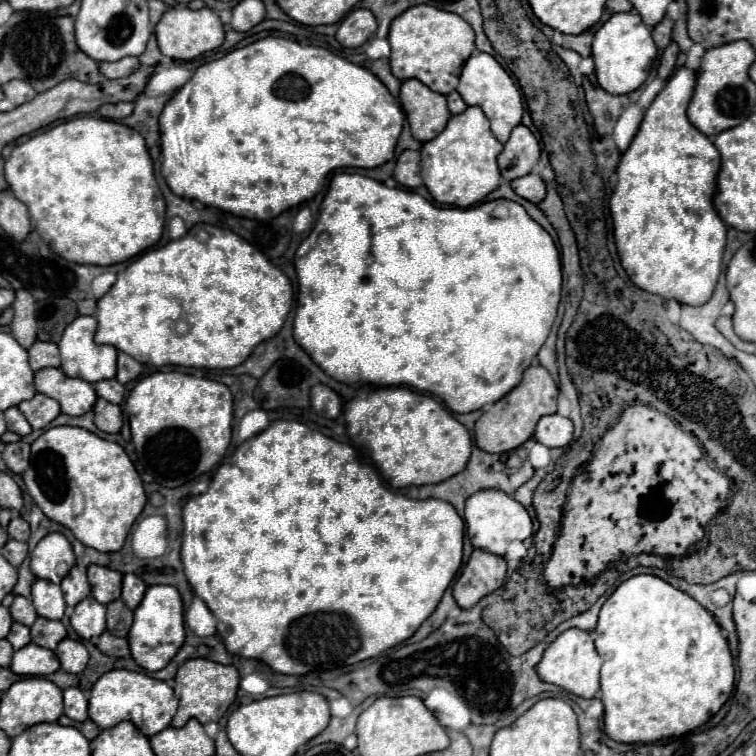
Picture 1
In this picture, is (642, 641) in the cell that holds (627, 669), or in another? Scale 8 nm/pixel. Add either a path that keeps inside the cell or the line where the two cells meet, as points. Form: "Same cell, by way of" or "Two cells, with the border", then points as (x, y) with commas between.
Same cell, by way of (626, 654)

